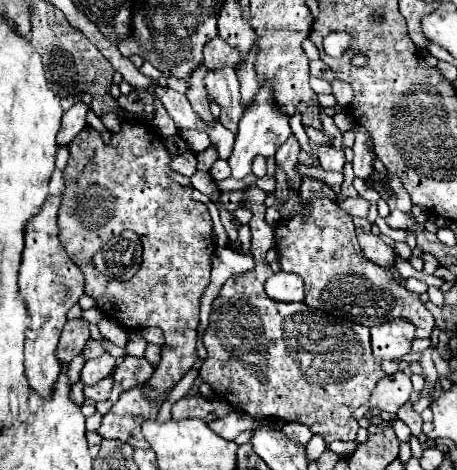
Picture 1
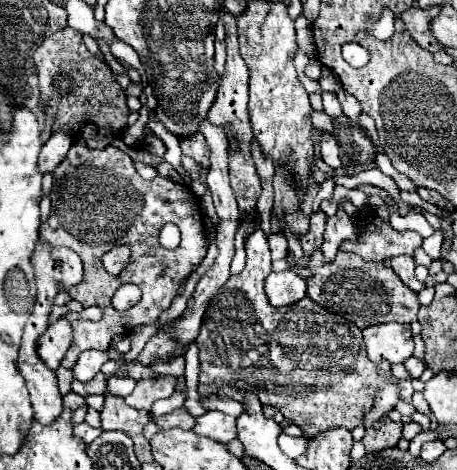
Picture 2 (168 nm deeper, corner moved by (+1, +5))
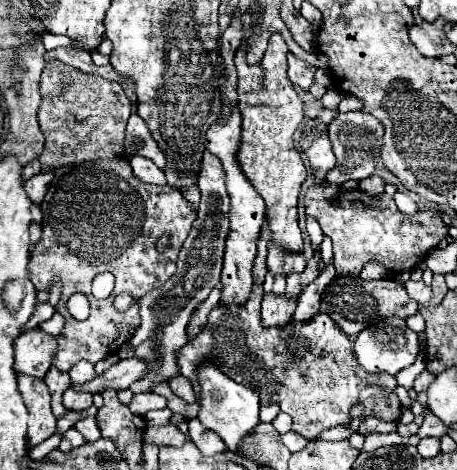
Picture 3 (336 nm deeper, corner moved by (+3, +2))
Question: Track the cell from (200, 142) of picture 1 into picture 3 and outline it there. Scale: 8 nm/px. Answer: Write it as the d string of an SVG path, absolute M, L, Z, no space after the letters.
M205 150L201 160L201 172L197 178L199 190L201 190L201 204L197 210L197 220L193 222L193 228L181 246L179 258L177 258L177 270L173 278L169 278L161 288L145 294L139 300L141 306L141 326L137 328L135 336L125 342L117 356L119 358L141 358L151 364L149 374L135 382L133 388L129 388L133 394L137 392L149 392L153 384L169 380L171 376L177 376L177 360L175 352L187 342L187 324L191 320L193 310L209 296L213 286L221 280L221 264L223 264L223 250L225 250L225 238L229 232L229 196L225 190L225 172L217 156Z

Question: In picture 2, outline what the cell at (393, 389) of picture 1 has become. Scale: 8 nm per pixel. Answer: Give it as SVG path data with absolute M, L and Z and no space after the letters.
M397 381L395 383L387 383L379 393L377 393L377 399L375 399L375 405L371 407L371 411L367 411L363 415L363 427L373 427L373 423L377 419L381 419L387 411L393 409L393 405L399 401L397 397Z

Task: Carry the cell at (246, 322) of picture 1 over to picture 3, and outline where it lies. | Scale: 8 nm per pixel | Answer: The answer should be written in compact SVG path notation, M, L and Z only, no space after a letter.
M257 282L257 284L253 284L253 290L245 304L217 304L211 310L207 324L201 328L201 332L193 340L189 340L189 344L185 344L181 348L181 352L177 352L179 372L189 378L197 399L200 397L196 376L197 368L209 360L235 382L257 390L257 394L261 398L261 406L279 404L283 408L283 412L293 416L293 432L305 436L307 440L315 440L315 438L319 438L321 432L329 430L331 426L351 422L349 412L355 404L361 402L359 394L363 388L379 386L383 390L383 394L395 392L397 380L393 376L389 376L387 372L371 374L371 372L365 372L365 368L361 368L357 364L357 356L353 352L353 342L327 314L319 312L307 322L289 322L285 328L265 328L261 324L261 314L259 314L261 300L263 300L263 284Z

